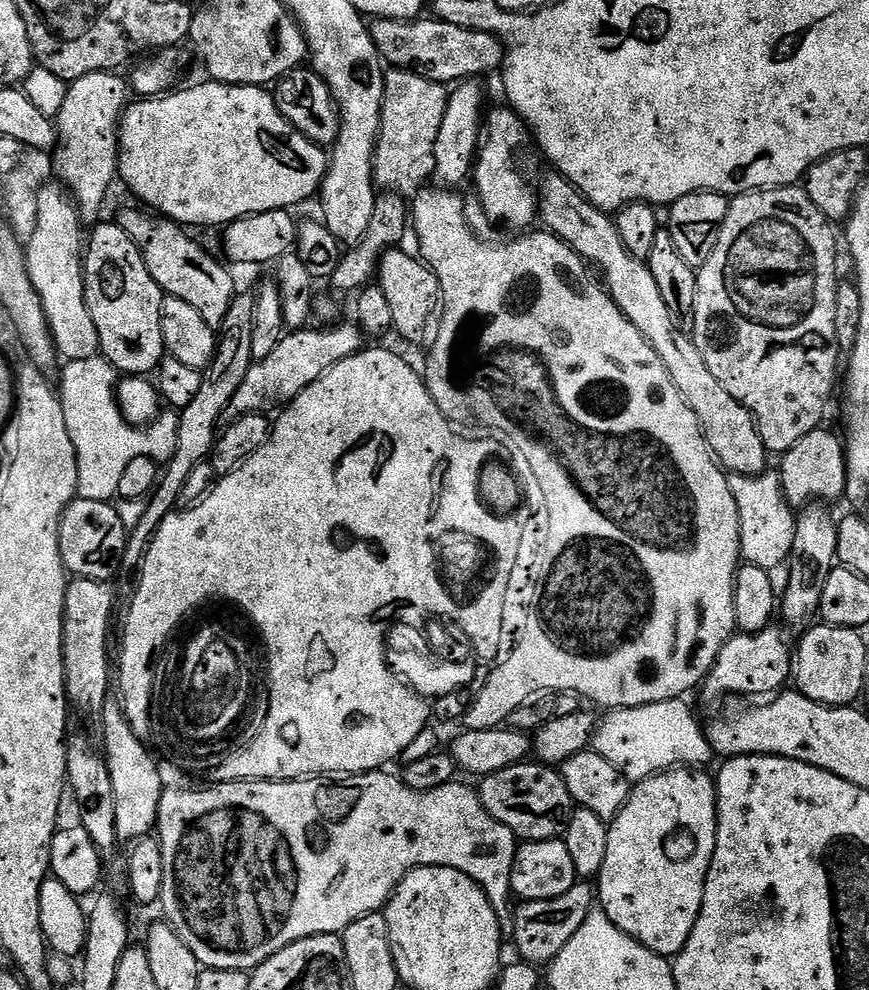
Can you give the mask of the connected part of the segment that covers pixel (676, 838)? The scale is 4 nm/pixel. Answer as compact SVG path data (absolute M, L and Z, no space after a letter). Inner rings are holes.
M671 768L669 772L660 772L657 776L647 776L645 780L639 781L629 791L628 801L626 806L622 806L622 810L610 821L608 824L608 841L606 842L606 862L602 862L602 870L598 877L598 908L599 911L606 914L606 918L610 918L610 922L614 922L614 926L618 926L618 930L622 930L626 934L630 934L636 939L639 944L646 946L654 954L665 958L675 958L680 953L682 946L686 946L686 942L690 938L690 934L694 930L694 922L698 922L698 914L700 913L700 907L702 906L702 894L704 893L704 883L708 877L708 871L710 870L710 862L712 861L712 855L714 854L714 846L716 845L716 781L711 775L707 776L707 771L697 770L694 768Z

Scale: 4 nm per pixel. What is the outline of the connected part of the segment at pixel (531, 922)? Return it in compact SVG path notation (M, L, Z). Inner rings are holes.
M577 882L573 888L566 890L562 898L549 900L526 900L515 905L512 921L514 934L510 937L511 943L516 943L516 952L521 961L537 966L551 965L558 954L562 954L562 946L578 934L582 922L594 911L594 888L588 882Z

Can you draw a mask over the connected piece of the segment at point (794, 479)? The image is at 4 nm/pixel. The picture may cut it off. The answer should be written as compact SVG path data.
M827 427L816 428L806 438L798 438L789 452L779 457L780 481L784 496L793 509L828 500L841 499L846 486L846 462L844 461L844 441L839 435L827 432Z

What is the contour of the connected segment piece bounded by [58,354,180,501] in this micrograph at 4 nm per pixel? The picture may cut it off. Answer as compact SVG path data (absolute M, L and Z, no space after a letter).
M103 355L70 360L63 366L58 395L66 430L70 430L70 442L74 442L74 454L78 458L77 497L111 501L118 493L118 482L126 466L134 458L166 462L176 453L180 417L175 411L164 410L147 426L129 422L121 414L120 401L116 398L118 373Z

